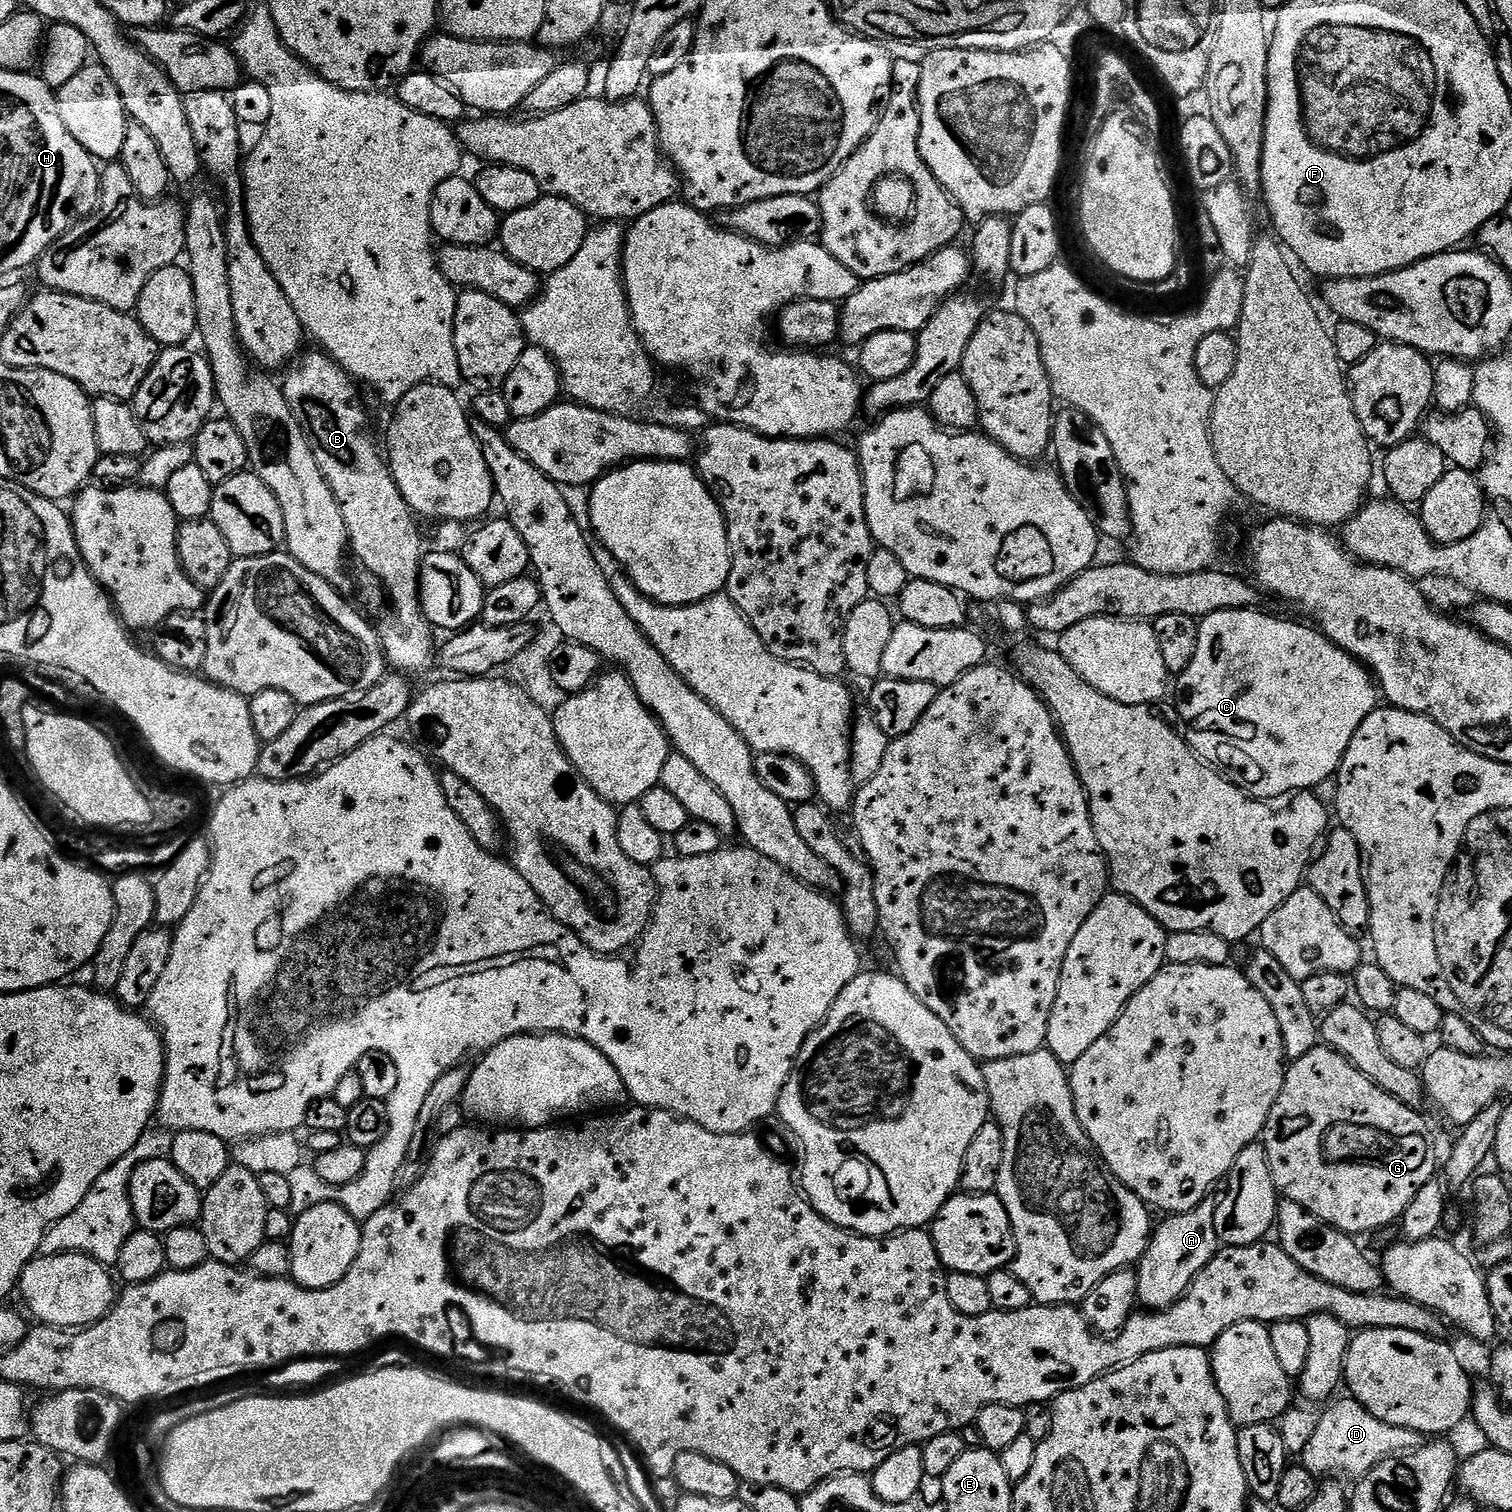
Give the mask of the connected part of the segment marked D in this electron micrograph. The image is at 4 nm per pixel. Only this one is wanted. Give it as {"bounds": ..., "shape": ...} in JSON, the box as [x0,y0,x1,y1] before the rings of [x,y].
{"bounds":[1302,1399,1422,1478],"shape":[[[1333,1399],[1327,1405],[1329,1408],[1325,1407],[1321,1411],[1318,1428],[1314,1430],[1314,1434],[1310,1436],[1310,1440],[1306,1442],[1304,1447],[1302,1463],[1306,1470],[1312,1472],[1313,1476],[1317,1478],[1340,1478],[1336,1476],[1359,1478],[1367,1474],[1375,1464],[1382,1462],[1387,1456],[1394,1456],[1398,1452],[1408,1452],[1411,1448],[1417,1448],[1422,1443],[1421,1433],[1411,1432],[1398,1426],[1390,1426],[1386,1422],[1374,1418],[1374,1414],[1370,1414],[1370,1410],[1366,1410],[1366,1406],[1362,1406],[1356,1400],[1340,1399]]]}

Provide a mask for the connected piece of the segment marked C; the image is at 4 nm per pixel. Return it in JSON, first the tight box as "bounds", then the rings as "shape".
{"bounds":[1174,608,1378,802],"shape":[[[1251,608],[1222,610],[1218,614],[1203,617],[1199,621],[1198,650],[1190,666],[1186,666],[1186,670],[1175,681],[1174,688],[1175,691],[1176,688],[1180,691],[1180,720],[1185,728],[1183,731],[1186,733],[1188,745],[1196,751],[1196,755],[1223,770],[1228,779],[1244,789],[1249,797],[1276,802],[1291,796],[1293,792],[1319,789],[1319,784],[1324,784],[1327,780],[1329,783],[1335,777],[1350,746],[1350,738],[1354,738],[1358,726],[1362,726],[1364,719],[1378,707],[1378,685],[1369,669],[1359,660],[1355,660],[1349,652],[1342,650],[1333,640],[1328,639],[1323,632],[1307,623],[1304,625],[1296,620],[1283,620],[1280,616],[1271,616],[1268,612],[1260,611]]]}

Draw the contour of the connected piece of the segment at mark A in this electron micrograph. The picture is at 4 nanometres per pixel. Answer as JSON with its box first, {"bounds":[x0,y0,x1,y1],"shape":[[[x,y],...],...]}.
{"bounds":[1135,1202,1218,1310],"shape":[[[1205,1202],[1198,1205],[1192,1212],[1178,1212],[1168,1214],[1163,1217],[1164,1221],[1155,1225],[1152,1239],[1148,1241],[1148,1248],[1138,1261],[1138,1267],[1135,1269],[1138,1278],[1138,1290],[1136,1299],[1145,1309],[1159,1310],[1168,1308],[1175,1300],[1181,1300],[1188,1287],[1194,1282],[1196,1275],[1209,1262],[1216,1257],[1218,1251],[1218,1241],[1216,1231],[1214,1230],[1215,1207],[1211,1203]]]}

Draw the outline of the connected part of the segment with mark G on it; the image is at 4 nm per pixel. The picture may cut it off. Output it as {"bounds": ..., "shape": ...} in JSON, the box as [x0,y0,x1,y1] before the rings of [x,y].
{"bounds":[1262,1046,1438,1234],"shape":[[[1317,1046],[1308,1054],[1302,1054],[1302,1058],[1293,1060],[1287,1065],[1282,1082],[1282,1094],[1278,1094],[1278,1102],[1274,1102],[1274,1110],[1270,1110],[1270,1118],[1266,1118],[1262,1137],[1277,1193],[1283,1199],[1298,1202],[1298,1206],[1310,1210],[1310,1214],[1314,1214],[1322,1222],[1326,1222],[1331,1228],[1336,1228],[1340,1232],[1349,1234],[1376,1232],[1387,1224],[1395,1225],[1403,1216],[1406,1206],[1414,1202],[1414,1194],[1418,1194],[1418,1190],[1422,1190],[1422,1186],[1426,1186],[1426,1182],[1434,1179],[1438,1172],[1437,1165],[1436,1168],[1432,1165],[1432,1152],[1428,1149],[1428,1124],[1419,1116],[1420,1114],[1417,1109],[1406,1106],[1398,1102],[1398,1098],[1386,1094],[1386,1090],[1374,1086],[1374,1082],[1370,1082],[1370,1078],[1366,1078],[1362,1070],[1358,1070],[1345,1056],[1338,1054],[1334,1049]]]}

